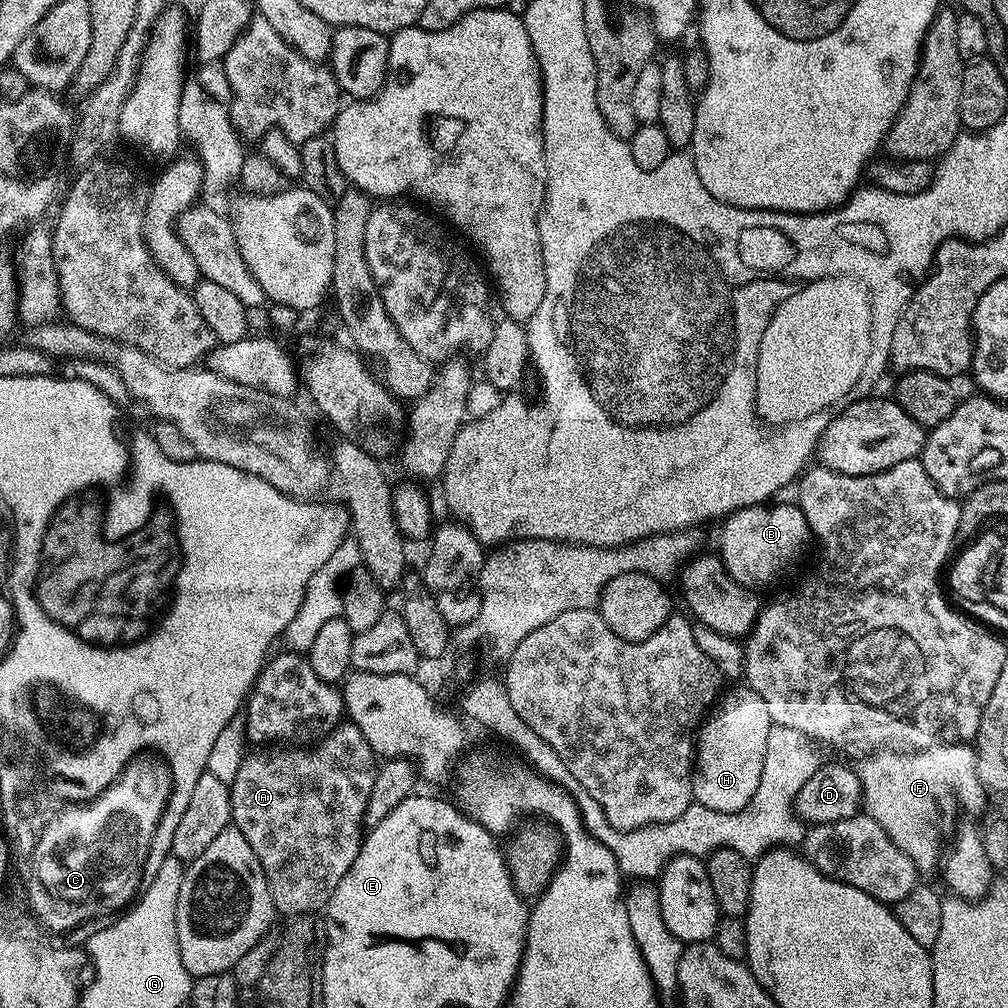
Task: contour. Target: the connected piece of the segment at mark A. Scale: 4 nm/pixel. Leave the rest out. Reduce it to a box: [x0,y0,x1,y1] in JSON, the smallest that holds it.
[230,722,378,918]

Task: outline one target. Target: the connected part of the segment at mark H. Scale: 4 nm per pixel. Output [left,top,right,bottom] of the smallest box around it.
[692,686,773,812]

